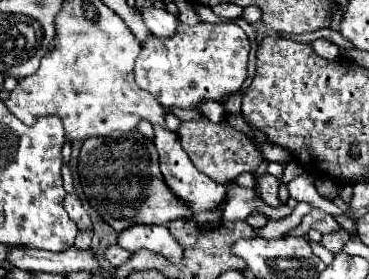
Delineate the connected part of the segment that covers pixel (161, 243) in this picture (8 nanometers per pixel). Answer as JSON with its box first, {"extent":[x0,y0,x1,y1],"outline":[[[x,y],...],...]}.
{"extent":[118,225,182,263],"outline":[[[132,225],[118,235],[118,245],[128,251],[150,249],[150,251],[164,255],[172,263],[178,263],[182,259],[182,247],[176,243],[168,227],[164,225],[156,225],[156,227]]]}

